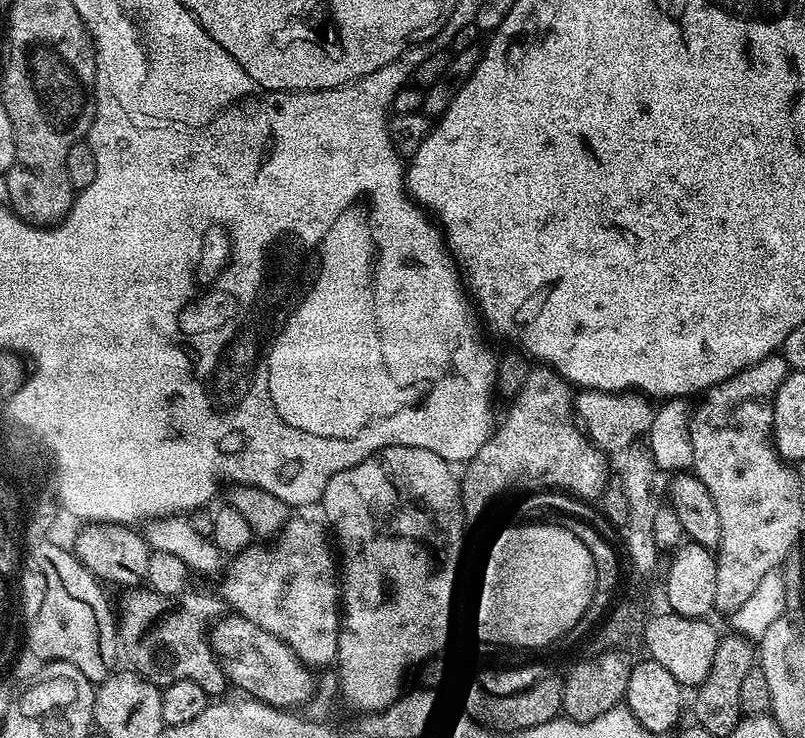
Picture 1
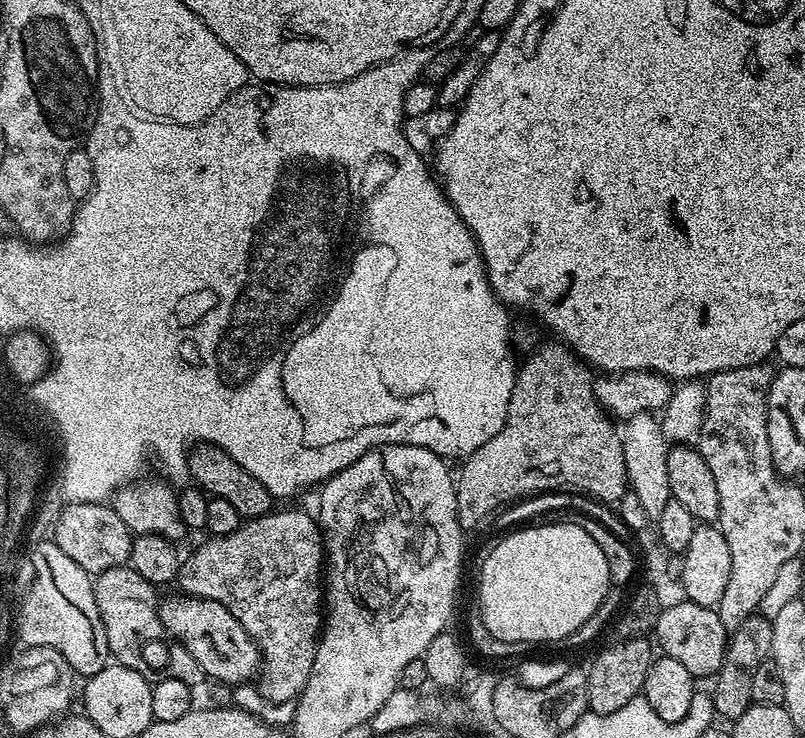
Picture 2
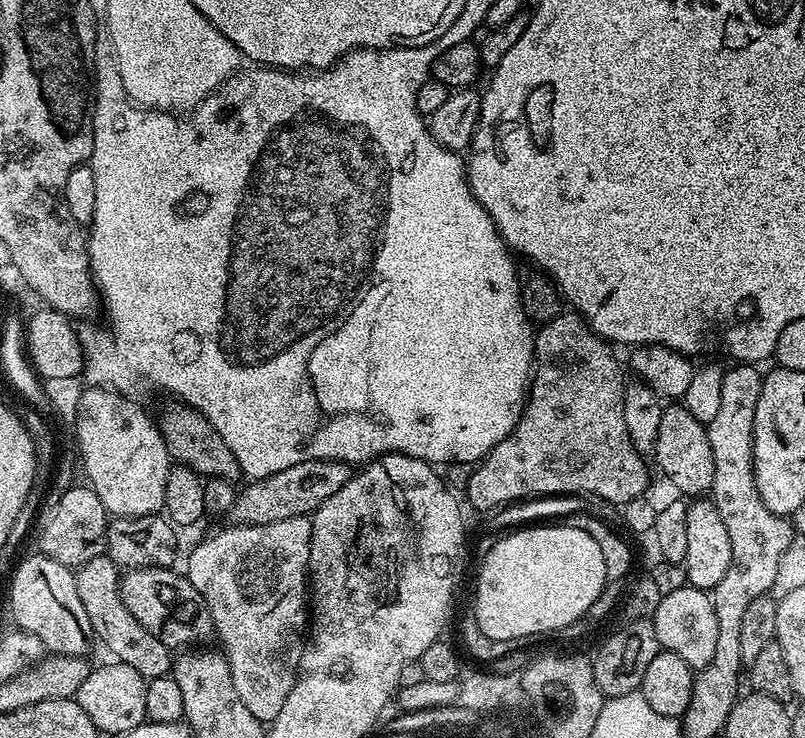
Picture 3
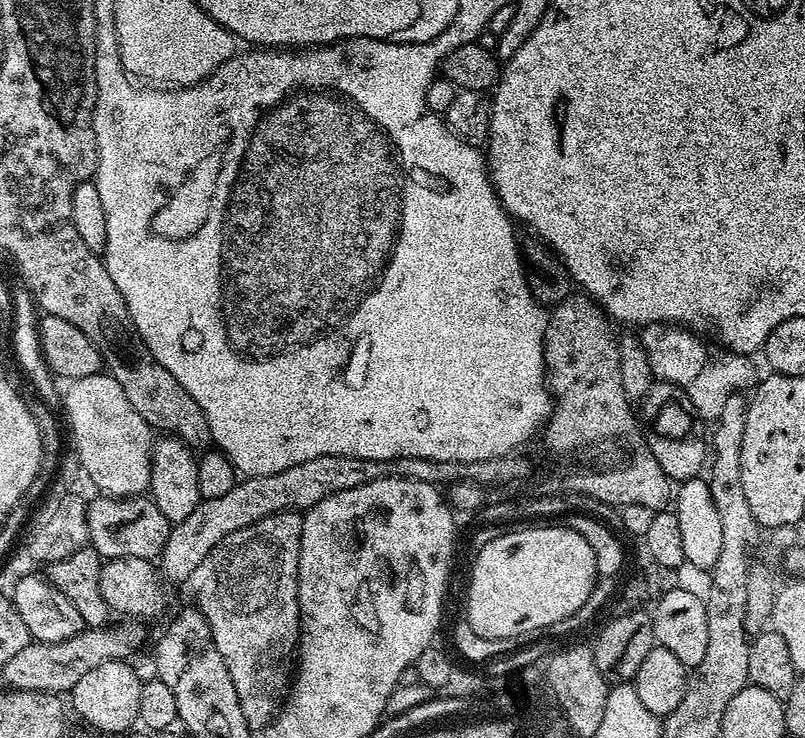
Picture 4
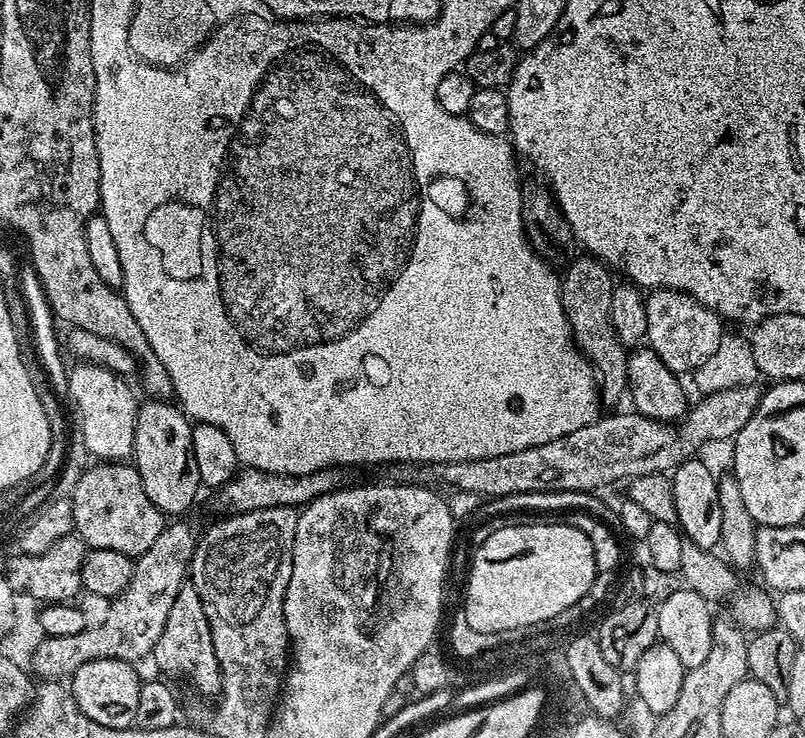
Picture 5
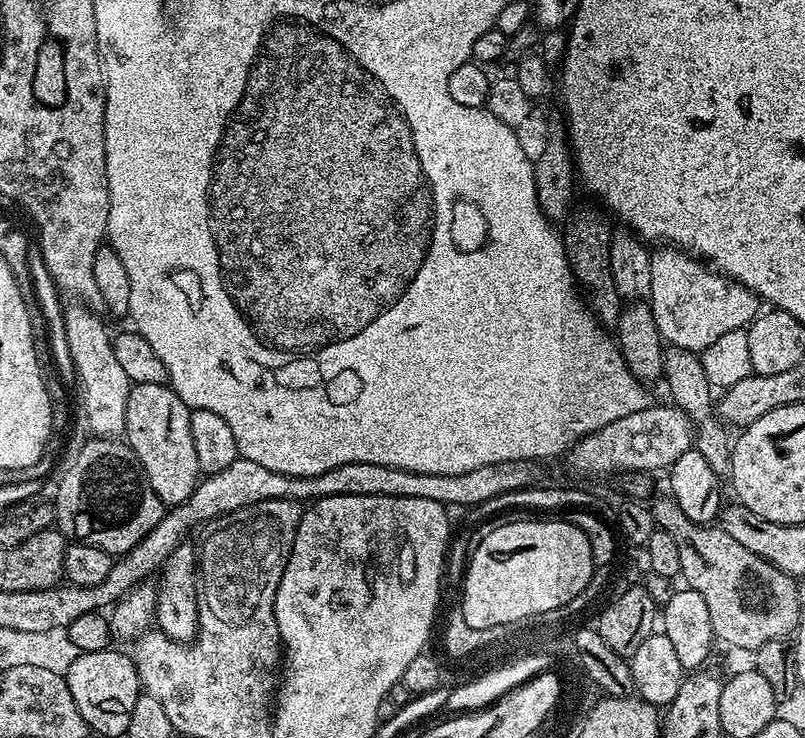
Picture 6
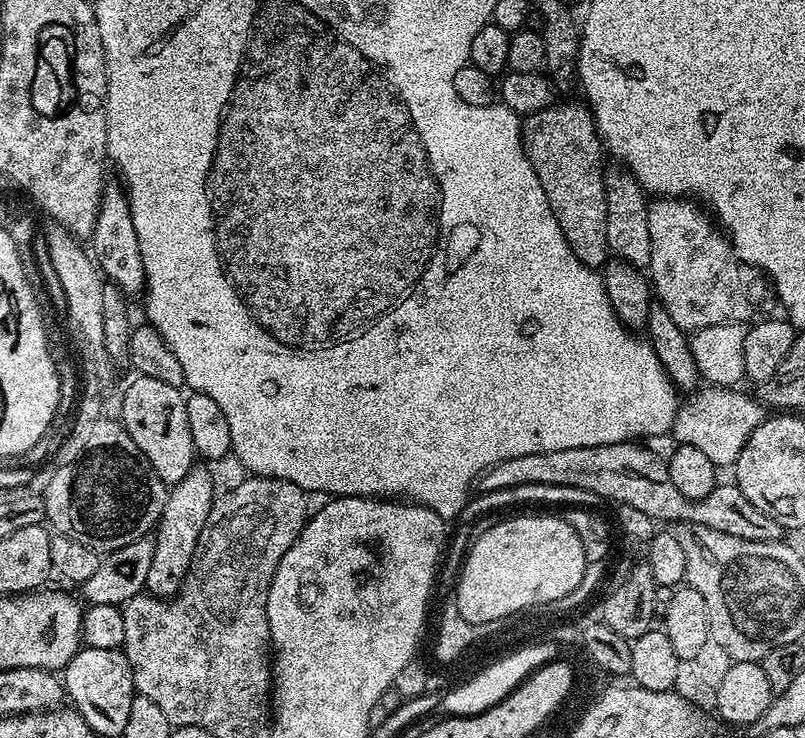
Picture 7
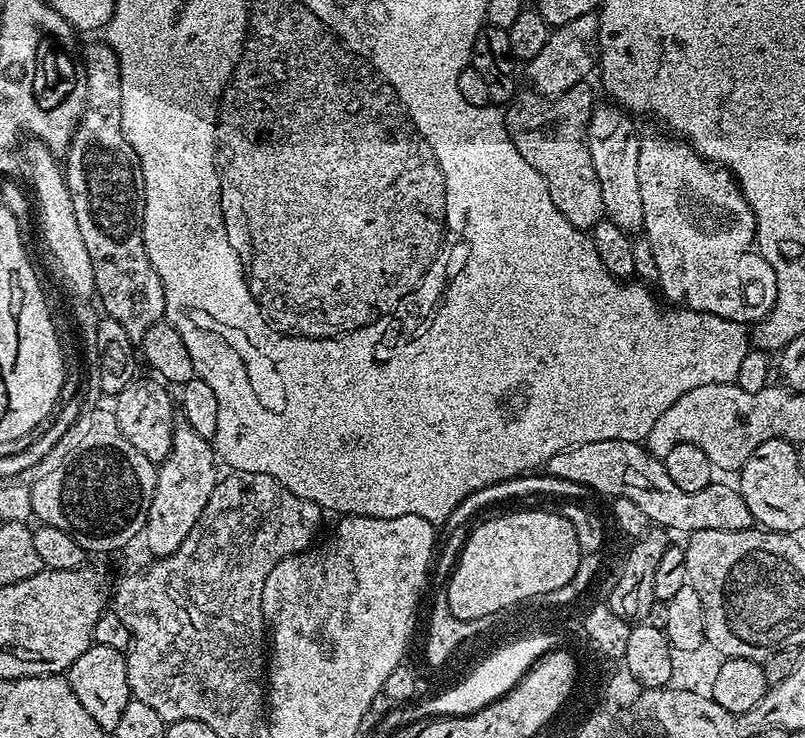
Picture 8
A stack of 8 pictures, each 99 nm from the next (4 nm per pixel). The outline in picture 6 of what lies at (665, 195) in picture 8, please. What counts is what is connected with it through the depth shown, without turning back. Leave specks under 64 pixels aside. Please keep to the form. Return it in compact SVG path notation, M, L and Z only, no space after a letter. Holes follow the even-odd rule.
M660 246L651 253L650 262L650 294L648 300L654 314L654 322L658 322L660 337L671 347L703 354L710 346L722 338L722 334L730 334L730 330L747 329L761 311L762 304L756 293L739 284L709 266L705 261L675 246Z

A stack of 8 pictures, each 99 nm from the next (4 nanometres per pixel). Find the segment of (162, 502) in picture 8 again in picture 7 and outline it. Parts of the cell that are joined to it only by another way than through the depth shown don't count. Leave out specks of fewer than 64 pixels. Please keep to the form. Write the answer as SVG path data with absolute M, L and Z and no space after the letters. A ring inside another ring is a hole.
M193 466L186 474L186 478L171 485L168 500L164 503L160 515L160 523L154 529L154 559L150 561L150 574L146 585L151 595L172 598L184 585L192 555L202 534L202 526L206 526L206 518L212 509L213 499L212 476L200 466Z

